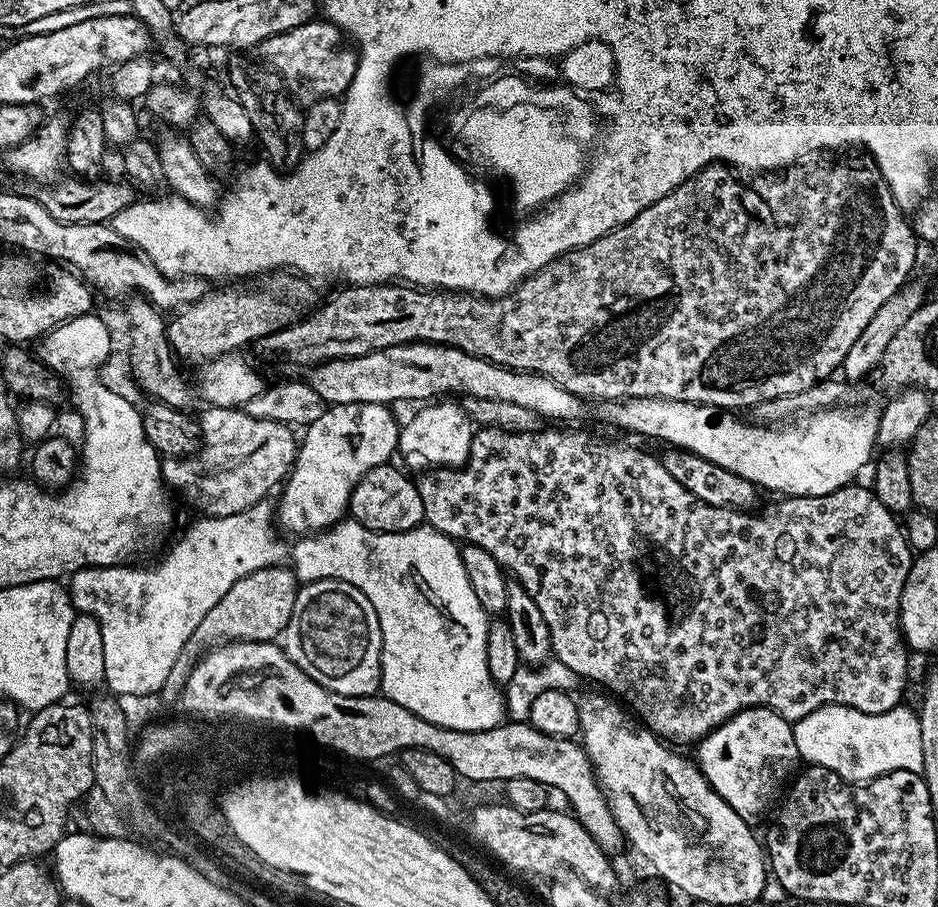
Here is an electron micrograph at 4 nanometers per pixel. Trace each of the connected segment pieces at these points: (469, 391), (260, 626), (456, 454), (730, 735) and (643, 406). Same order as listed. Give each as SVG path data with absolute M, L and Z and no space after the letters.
M399 344L398 346L390 346L389 348L383 348L382 350L374 350L370 354L362 354L361 356L347 356L341 360L326 360L316 365L307 373L306 380L308 384L312 386L314 390L320 395L321 401L324 401L327 405L333 404L353 404L354 402L374 402L380 404L386 404L389 406L396 406L399 400L420 400L418 402L428 402L433 398L443 397L443 392L465 392L468 396L476 396L477 401L481 400L504 400L508 404L517 404L523 408L529 408L532 412L536 413L537 417L544 418L549 416L549 421L560 422L556 420L572 420L580 412L580 404L582 404L581 397L576 396L575 393L570 390L566 390L560 385L557 380L552 380L549 376L542 376L538 372L522 372L519 370L513 370L511 368L503 368L500 364L491 364L488 360L482 359L480 356L472 356L469 352L463 352L460 348L449 348L446 344Z
M273 566L254 571L238 580L205 614L198 628L192 632L192 636L184 644L183 650L178 654L177 660L173 663L160 688L158 698L161 698L164 705L173 704L174 706L179 703L194 666L200 657L210 649L219 647L221 643L240 640L272 642L283 635L294 612L294 602L297 601L300 586L295 573L289 567L280 567Z
M438 400L423 405L408 424L401 427L397 451L410 458L407 467L417 472L435 467L463 467L468 460L469 446L472 444L474 427L466 408L454 402Z
M770 707L744 708L699 741L696 750L697 767L707 778L708 784L732 807L734 814L738 814L738 818L742 818L750 826L755 825L755 820L772 803L774 803L773 805L777 803L775 795L778 792L778 784L791 772L792 766L799 761L791 721L782 718Z
M626 398L601 403L599 408L602 419L628 432L637 432L652 440L665 440L673 449L698 454L746 478L757 489L769 488L772 492L780 492L776 494L784 498L825 496L851 485L855 481L852 479L864 467L869 467L873 459L872 447L876 448L878 444L880 412L872 406L835 406L783 426L739 420L736 417L739 415L731 411L713 408L710 404L691 404L685 400Z

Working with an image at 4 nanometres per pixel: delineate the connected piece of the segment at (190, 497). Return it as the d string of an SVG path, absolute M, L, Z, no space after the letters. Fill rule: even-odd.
M240 408L205 409L198 416L202 437L199 452L181 460L167 457L161 463L160 475L173 493L176 491L190 507L197 508L201 517L238 514L265 499L267 492L287 477L296 461L298 436L287 424L251 417Z

